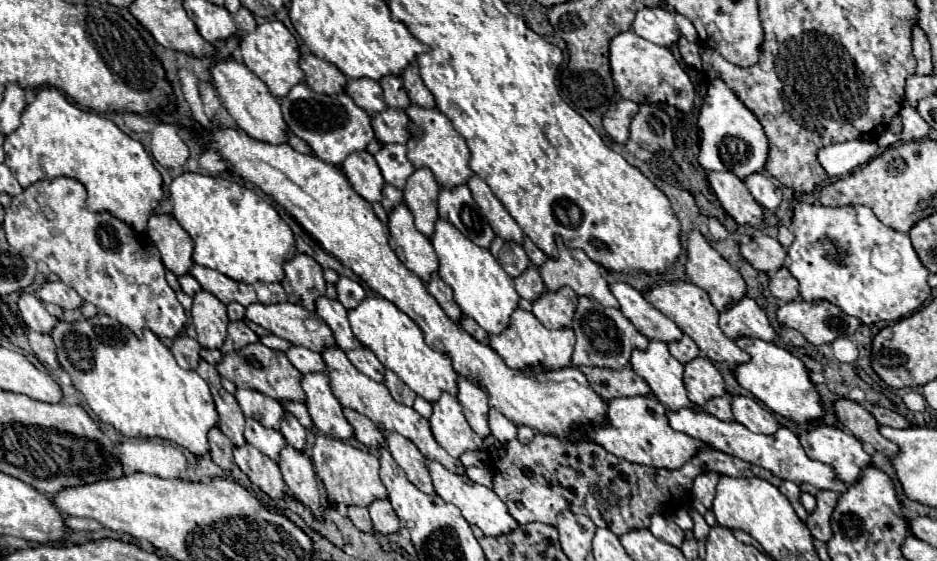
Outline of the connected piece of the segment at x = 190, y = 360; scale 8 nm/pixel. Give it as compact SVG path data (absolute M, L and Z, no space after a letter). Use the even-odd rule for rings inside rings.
M186 334L176 336L172 346L170 346L170 352L174 354L176 362L182 368L186 368L186 370L196 370L198 368L198 362L200 362L200 356L198 356L200 344L194 338L190 338Z

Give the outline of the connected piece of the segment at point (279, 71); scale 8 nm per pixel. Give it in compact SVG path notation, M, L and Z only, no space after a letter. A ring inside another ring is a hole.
M272 20L272 22L264 22L264 24L258 24L254 32L246 32L242 38L240 38L240 52L242 52L242 60L244 64L268 86L268 90L282 98L290 92L292 86L296 86L298 82L302 82L304 74L298 66L298 44L294 40L294 36L290 34L290 30L278 22L278 20Z

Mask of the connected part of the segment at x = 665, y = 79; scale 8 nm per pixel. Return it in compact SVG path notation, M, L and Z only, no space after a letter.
M632 30L622 32L610 42L610 66L612 78L620 90L620 96L638 104L650 102L666 102L680 112L688 114L694 106L694 86L688 74L682 70L680 62L672 56L672 52L664 46L656 46Z

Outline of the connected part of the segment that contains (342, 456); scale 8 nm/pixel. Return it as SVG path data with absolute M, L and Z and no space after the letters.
M320 434L316 436L316 442L314 442L312 462L314 462L316 474L324 482L326 492L340 506L350 506L350 504L368 506L376 498L386 498L386 488L382 486L378 476L378 468L380 468L378 456L372 452L364 452L344 440L336 440Z

